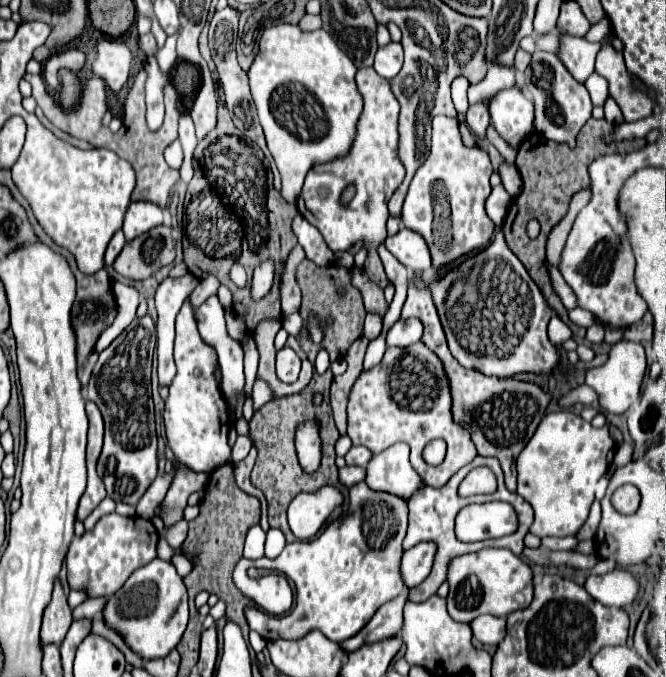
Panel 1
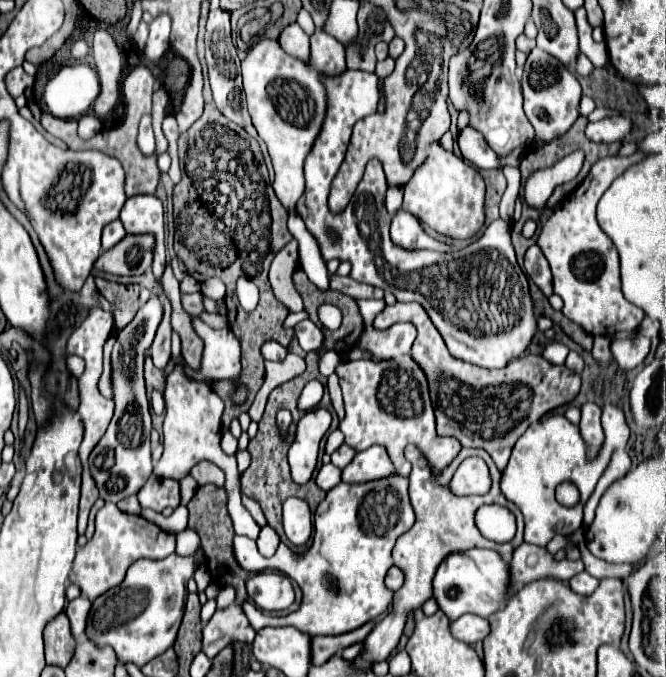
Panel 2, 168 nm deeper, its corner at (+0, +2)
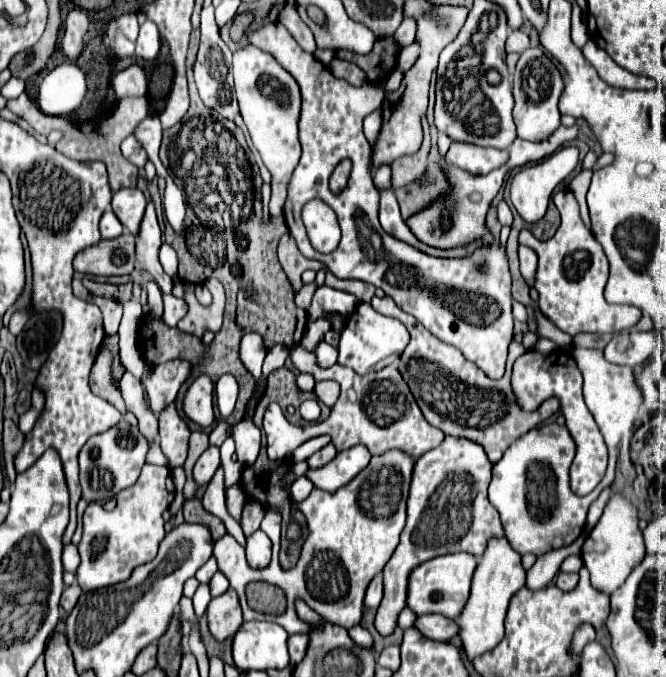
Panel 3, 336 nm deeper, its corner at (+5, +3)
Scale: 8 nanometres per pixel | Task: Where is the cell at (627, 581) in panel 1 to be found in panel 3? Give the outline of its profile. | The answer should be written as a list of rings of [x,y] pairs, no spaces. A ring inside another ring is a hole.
[[[559,573],[557,575],[557,587],[563,591],[573,591],[579,583],[579,573]]]

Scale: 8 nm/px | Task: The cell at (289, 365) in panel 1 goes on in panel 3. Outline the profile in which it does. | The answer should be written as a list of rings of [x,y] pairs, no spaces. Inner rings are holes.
[[[245,333],[245,337],[241,339],[241,351],[239,351],[239,355],[241,355],[243,365],[251,371],[251,375],[257,381],[263,381],[261,367],[263,367],[265,355],[267,355],[267,347],[263,343],[263,337],[257,335],[257,333]]]

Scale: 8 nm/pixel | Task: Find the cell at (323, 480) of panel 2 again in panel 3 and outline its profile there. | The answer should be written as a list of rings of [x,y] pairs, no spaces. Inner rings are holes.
[[[301,475],[301,477],[291,485],[291,493],[293,493],[293,497],[295,497],[297,503],[301,503],[305,497],[309,497],[311,491],[313,491],[313,483],[311,483],[305,475]]]

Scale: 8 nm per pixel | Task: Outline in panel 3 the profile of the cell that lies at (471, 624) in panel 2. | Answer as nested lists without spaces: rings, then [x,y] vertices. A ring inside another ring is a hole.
[[[421,615],[415,623],[415,627],[429,639],[435,641],[451,641],[459,635],[459,625],[455,619],[449,619],[445,615]]]

